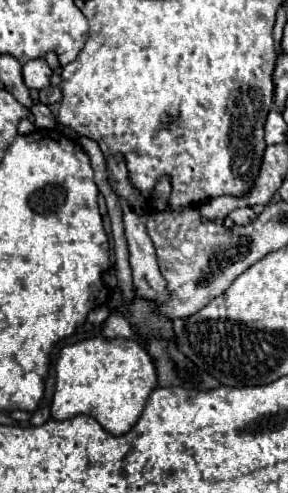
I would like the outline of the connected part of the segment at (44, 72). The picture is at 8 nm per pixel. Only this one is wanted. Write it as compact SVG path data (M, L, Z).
M45 58L29 60L29 62L23 66L23 80L25 80L27 88L33 88L33 90L43 90L43 88L47 88L51 74L53 74L53 72L51 72L49 64L45 62Z

